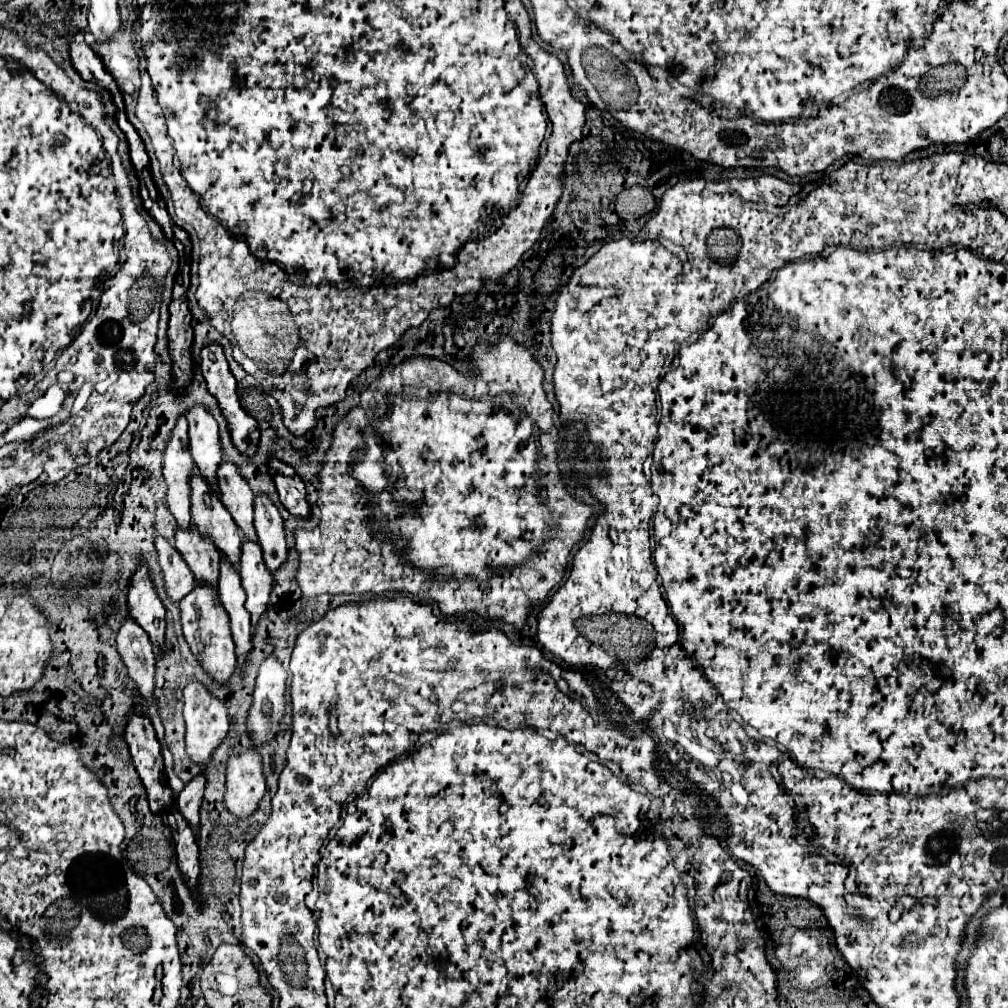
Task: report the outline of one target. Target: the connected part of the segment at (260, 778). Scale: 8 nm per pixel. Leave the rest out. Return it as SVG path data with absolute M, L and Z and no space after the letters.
M257 748L231 756L227 760L227 792L225 806L237 818L247 818L257 810L259 800L265 794L263 764Z

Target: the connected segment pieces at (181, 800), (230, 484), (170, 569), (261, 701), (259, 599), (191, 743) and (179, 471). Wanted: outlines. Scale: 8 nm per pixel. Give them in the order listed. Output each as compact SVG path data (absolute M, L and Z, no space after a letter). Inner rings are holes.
M197 774L185 784L183 792L177 794L177 808L187 818L187 822L193 826L195 836L199 834L197 824L199 824L199 806L203 800L203 786L205 786L205 774Z
M225 460L217 468L217 484L221 490L221 500L231 512L237 526L243 530L245 536L257 540L257 534L253 530L253 490L245 482L245 478L239 474L239 466L231 460Z
M155 536L155 548L159 552L159 564L165 576L165 590L173 602L179 602L193 588L193 572L185 566L179 550L163 536Z
M275 654L267 656L259 666L257 686L253 692L253 706L247 718L249 732L253 734L253 744L261 746L279 730L279 720L283 716L283 694L285 694L287 672Z
M243 538L239 574L241 574L243 588L247 592L245 608L251 614L251 622L257 622L257 618L261 618L261 614L267 610L271 582L273 582L273 576L269 574L269 568L263 562L259 542Z
M187 682L185 690L183 690L183 696L185 696L185 708L183 708L183 716L185 716L185 722L187 722L187 754L191 756L193 762L197 764L207 764L211 760L211 754L213 750L221 744L221 740L225 738L227 730L229 730L229 712L227 712L227 704L217 698L215 694L211 694L207 690L205 684L201 682Z
M181 414L163 450L163 478L167 484L167 508L181 528L191 524L189 474L193 474L193 458L189 458L187 418Z

